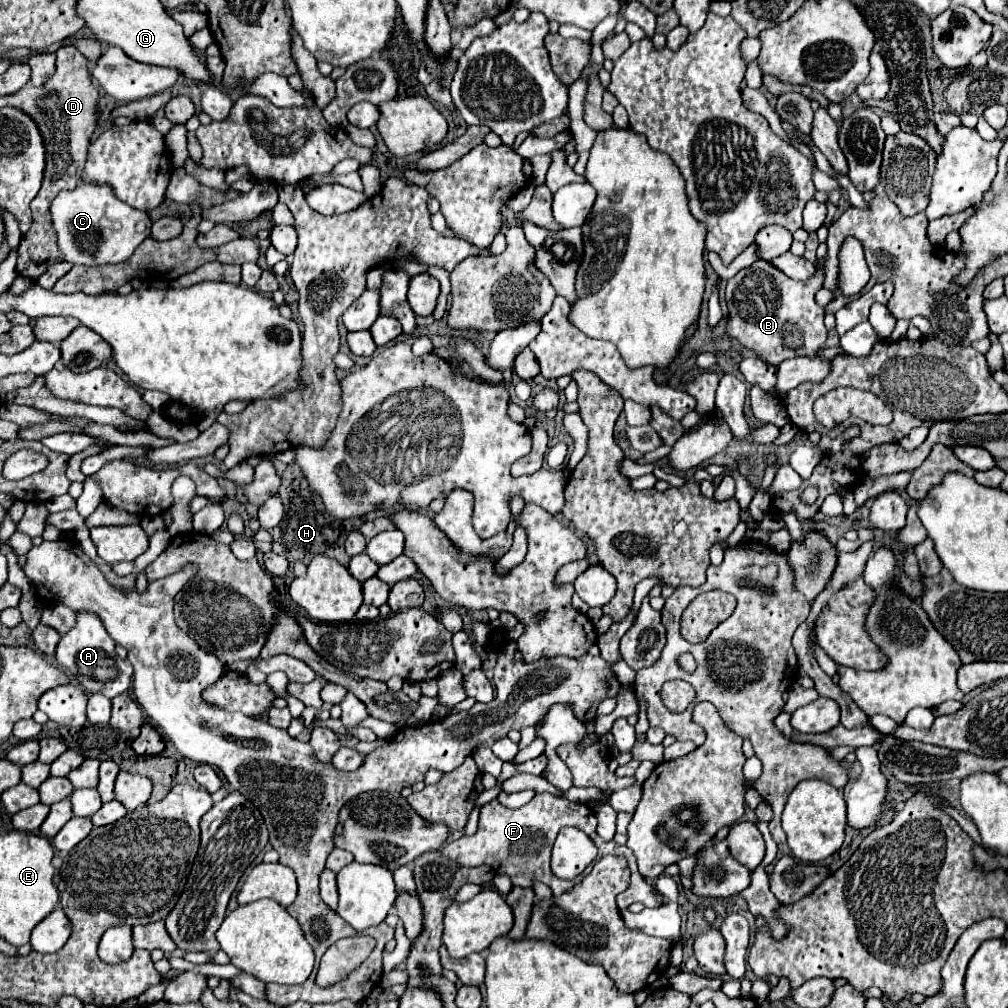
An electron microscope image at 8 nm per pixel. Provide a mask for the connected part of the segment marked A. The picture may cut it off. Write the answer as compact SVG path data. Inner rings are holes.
M80 613L76 619L76 627L68 631L58 647L56 661L60 667L68 669L76 681L84 687L84 691L104 691L108 699L114 699L120 693L126 693L132 683L132 667L114 653L114 641L102 627L102 621L94 613Z

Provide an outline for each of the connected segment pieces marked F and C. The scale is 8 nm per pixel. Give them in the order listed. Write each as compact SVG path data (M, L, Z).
M536 793L534 799L518 809L510 809L500 805L498 801L490 801L480 809L480 823L478 823L478 831L472 837L462 837L458 841L448 843L442 849L442 855L450 861L456 861L462 867L478 867L478 865L488 865L494 869L496 875L506 873L514 885L518 887L532 887L536 881L546 883L554 897L566 893L572 885L576 885L578 881L582 881L593 868L593 862L580 874L580 877L572 879L572 881L562 881L558 877L554 877L554 873L550 871L550 851L554 845L554 839L558 835L558 831L562 829L562 825L572 825L582 829L598 848L598 854L595 862L600 860L604 855L624 855L628 859L630 865L630 887L618 895L616 905L618 909L626 909L628 905L640 901L644 907L658 907L662 905L662 895L644 881L644 877L638 873L638 865L634 859L634 853L628 847L616 845L616 843L604 843L598 833L596 833L596 817L590 811L590 807L586 807L584 803L572 803L566 799L558 799L550 793Z
M78 183L74 189L60 191L50 205L52 225L58 237L58 249L72 265L116 265L124 263L134 249L148 237L152 227L146 211L136 211L122 203L112 187L98 183Z

